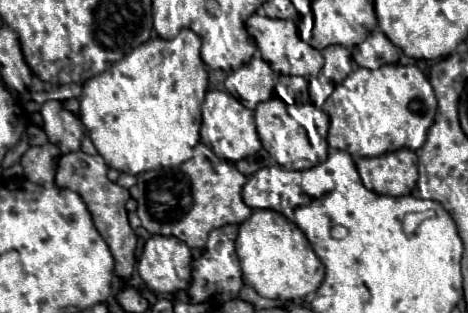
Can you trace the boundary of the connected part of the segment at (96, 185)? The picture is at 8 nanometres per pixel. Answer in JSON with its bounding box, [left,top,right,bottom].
[55,152,137,280]

